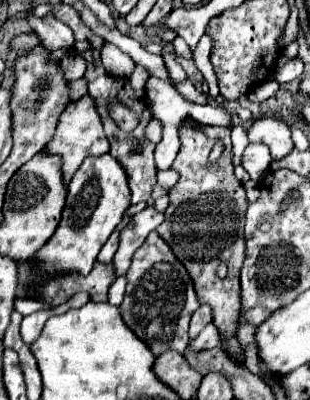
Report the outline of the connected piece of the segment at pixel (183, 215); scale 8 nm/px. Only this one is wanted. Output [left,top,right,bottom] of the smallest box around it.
[157,119,249,357]

